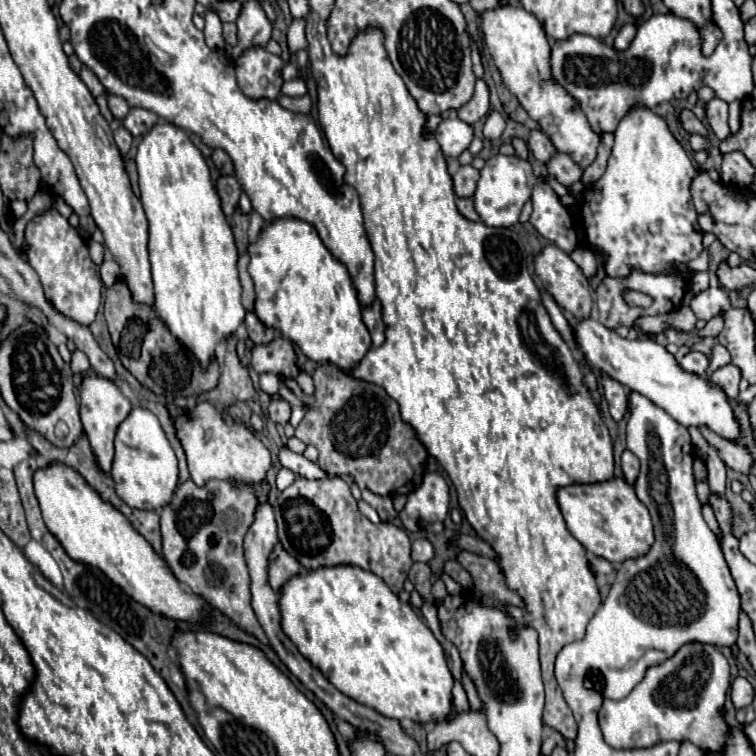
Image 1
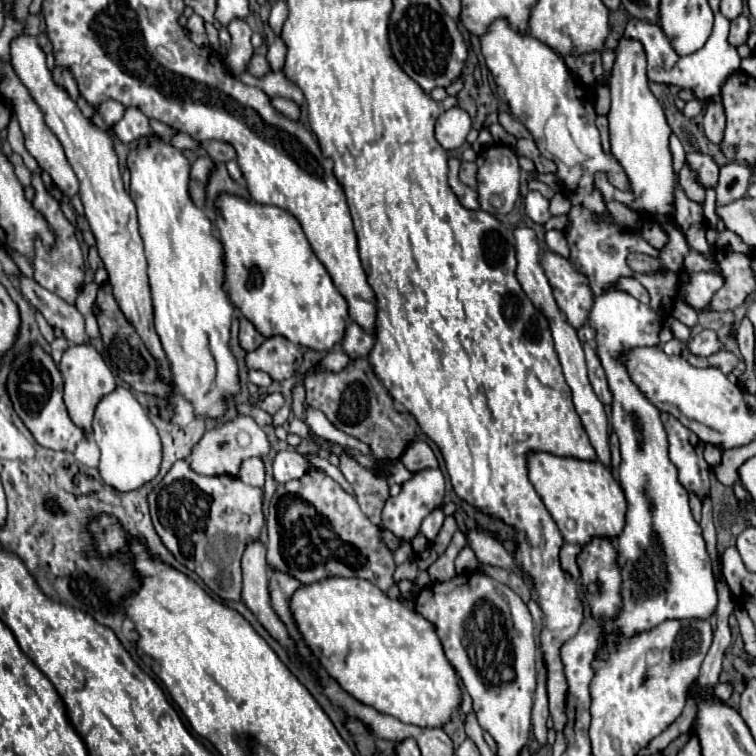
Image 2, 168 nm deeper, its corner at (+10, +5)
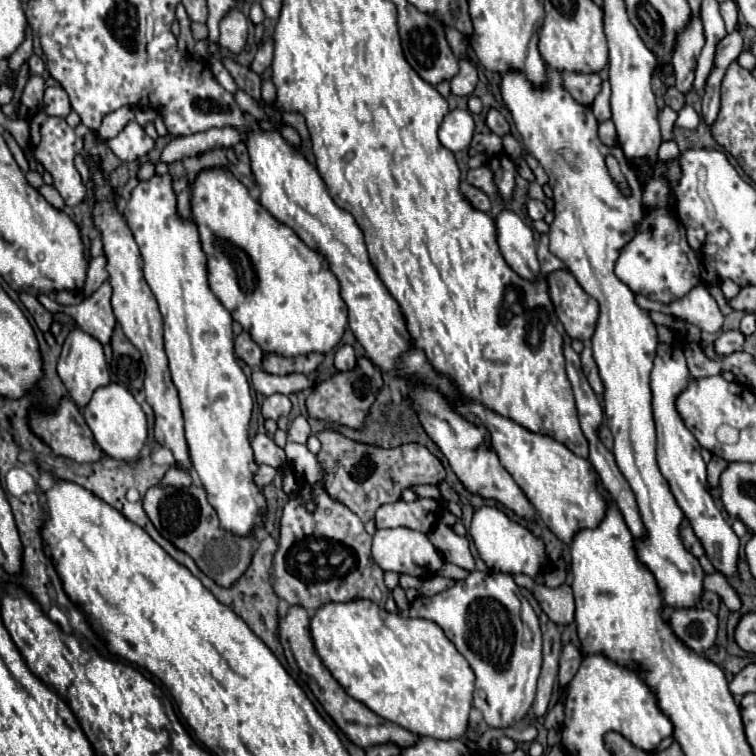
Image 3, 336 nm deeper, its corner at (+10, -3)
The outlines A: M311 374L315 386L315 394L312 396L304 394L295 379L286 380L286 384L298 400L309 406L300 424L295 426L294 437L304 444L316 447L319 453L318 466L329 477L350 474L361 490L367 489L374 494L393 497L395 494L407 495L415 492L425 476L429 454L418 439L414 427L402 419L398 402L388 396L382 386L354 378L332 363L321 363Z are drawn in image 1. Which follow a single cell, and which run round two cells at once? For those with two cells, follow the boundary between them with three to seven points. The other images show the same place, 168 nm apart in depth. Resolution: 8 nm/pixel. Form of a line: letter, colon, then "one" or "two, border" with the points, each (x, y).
A: one

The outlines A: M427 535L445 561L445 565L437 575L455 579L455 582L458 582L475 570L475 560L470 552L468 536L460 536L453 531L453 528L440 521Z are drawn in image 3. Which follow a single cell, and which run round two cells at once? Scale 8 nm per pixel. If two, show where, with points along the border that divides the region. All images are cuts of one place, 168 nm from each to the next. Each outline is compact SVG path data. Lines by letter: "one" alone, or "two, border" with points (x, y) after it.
A: two, border (445, 562), (457, 564), (471, 571)

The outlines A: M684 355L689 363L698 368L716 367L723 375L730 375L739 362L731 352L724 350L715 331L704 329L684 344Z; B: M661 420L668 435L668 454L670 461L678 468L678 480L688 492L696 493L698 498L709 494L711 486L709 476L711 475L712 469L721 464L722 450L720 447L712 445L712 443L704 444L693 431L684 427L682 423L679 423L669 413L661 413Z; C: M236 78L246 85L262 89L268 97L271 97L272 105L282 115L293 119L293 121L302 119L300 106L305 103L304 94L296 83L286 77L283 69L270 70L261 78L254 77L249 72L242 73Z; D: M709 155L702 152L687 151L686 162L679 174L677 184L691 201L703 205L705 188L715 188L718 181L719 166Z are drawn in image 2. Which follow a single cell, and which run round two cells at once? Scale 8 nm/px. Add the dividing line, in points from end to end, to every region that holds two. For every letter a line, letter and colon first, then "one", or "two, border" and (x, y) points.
A: two, border (723, 349), (719, 349), (708, 356), (698, 357), (691, 353), (686, 355)
B: two, border (705, 444), (702, 455), (712, 468)
C: two, border (271, 98), (276, 95), (284, 96), (290, 98), (299, 106)
D: two, border (687, 161), (687, 164), (697, 174), (697, 180), (704, 188)

